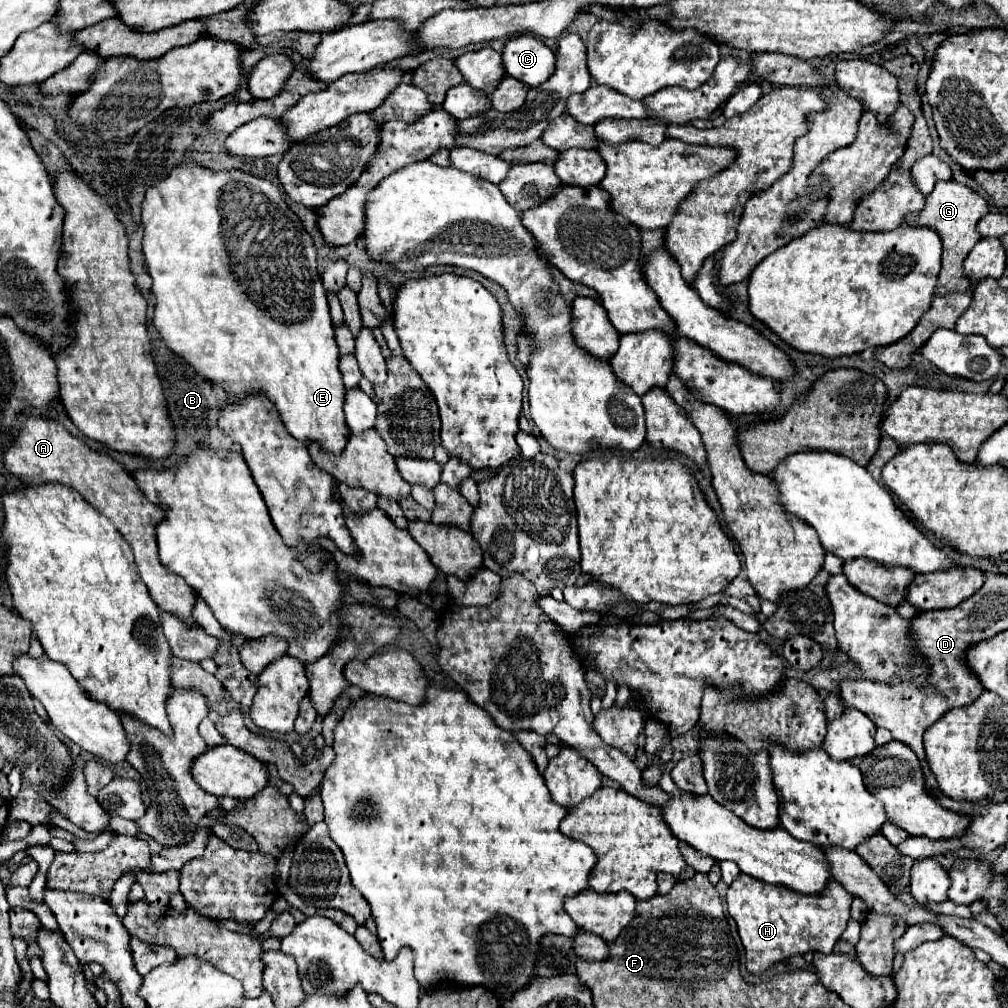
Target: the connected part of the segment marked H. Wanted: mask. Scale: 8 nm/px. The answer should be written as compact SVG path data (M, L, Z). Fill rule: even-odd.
M740 874L728 888L726 906L728 914L736 920L738 934L746 950L746 970L750 974L762 974L776 962L796 954L830 954L848 926L852 900L852 894L848 894L838 882L828 884L824 894L804 896L792 894L790 888L766 884L748 874Z

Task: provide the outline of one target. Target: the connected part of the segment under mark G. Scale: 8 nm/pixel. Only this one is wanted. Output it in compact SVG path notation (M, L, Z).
M948 180L948 182L936 182L936 186L934 186L932 194L926 198L926 204L920 214L906 216L906 220L904 220L906 224L932 228L938 232L938 236L942 240L942 270L938 274L938 284L934 290L936 296L946 296L950 292L968 292L972 288L972 284L964 276L962 262L966 260L966 256L974 248L974 244L980 240L976 224L988 212L990 212L988 202L980 194L976 194L974 190L962 186L954 180Z

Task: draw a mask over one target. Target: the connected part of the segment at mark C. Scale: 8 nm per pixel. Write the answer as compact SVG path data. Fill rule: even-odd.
M530 34L510 38L502 50L502 64L508 76L532 88L540 86L552 76L554 62L554 52L542 40Z

